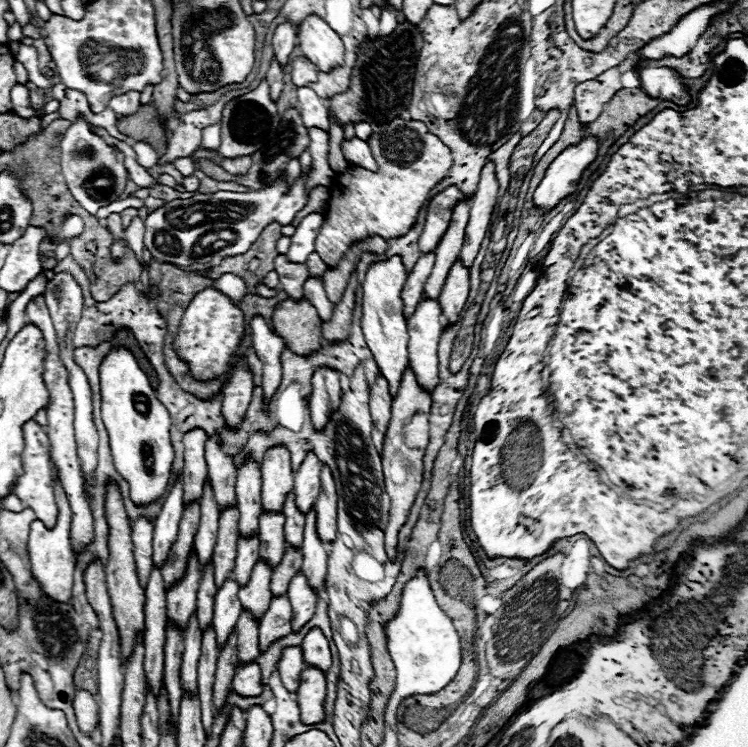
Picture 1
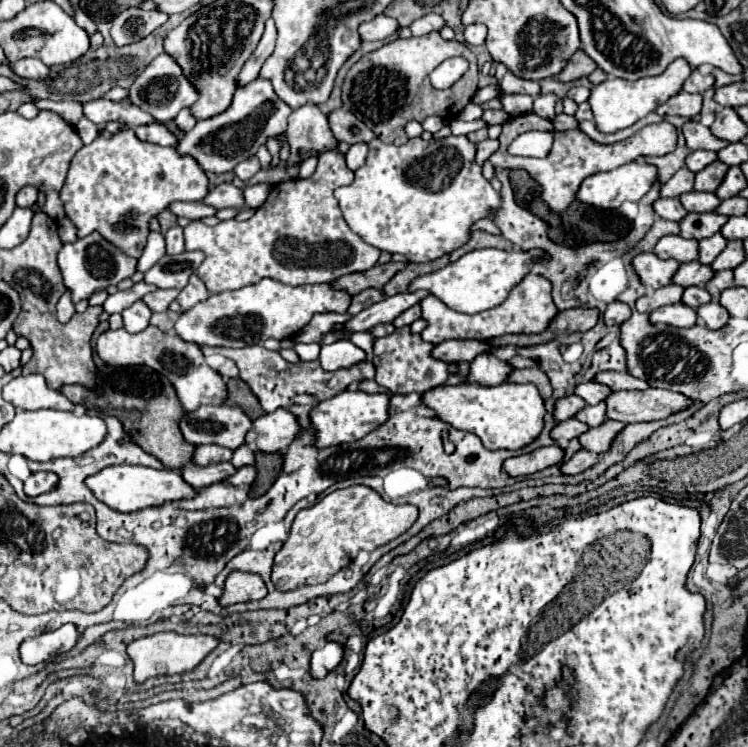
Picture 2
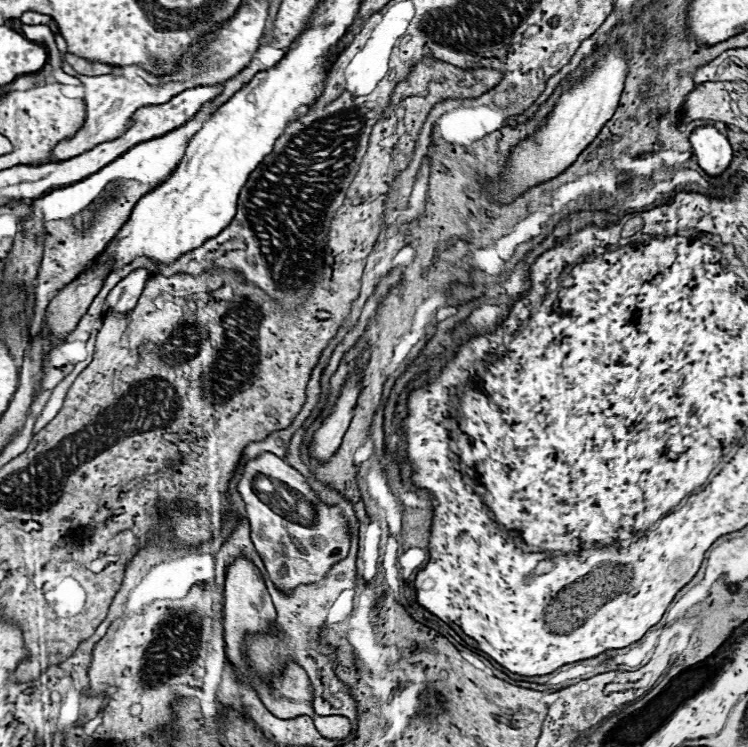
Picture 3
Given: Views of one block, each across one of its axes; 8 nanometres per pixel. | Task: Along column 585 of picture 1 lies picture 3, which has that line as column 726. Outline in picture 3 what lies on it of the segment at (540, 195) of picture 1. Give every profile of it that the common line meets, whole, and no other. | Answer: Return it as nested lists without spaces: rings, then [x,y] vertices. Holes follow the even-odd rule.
[[[714,126],[696,128],[690,136],[696,162],[708,176],[722,176],[732,162],[732,148],[726,136],[722,136]]]

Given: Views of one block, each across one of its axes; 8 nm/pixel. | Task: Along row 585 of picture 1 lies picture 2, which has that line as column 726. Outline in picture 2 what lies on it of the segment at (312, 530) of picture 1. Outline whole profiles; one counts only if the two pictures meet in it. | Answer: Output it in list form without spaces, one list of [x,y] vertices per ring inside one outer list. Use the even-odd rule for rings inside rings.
[[[708,302],[708,304],[704,304],[704,306],[700,306],[698,310],[698,318],[708,326],[708,328],[712,328],[712,330],[718,330],[718,328],[722,328],[722,326],[726,326],[728,324],[728,318],[730,318],[730,314],[726,312],[726,308],[722,308],[718,302]]]

